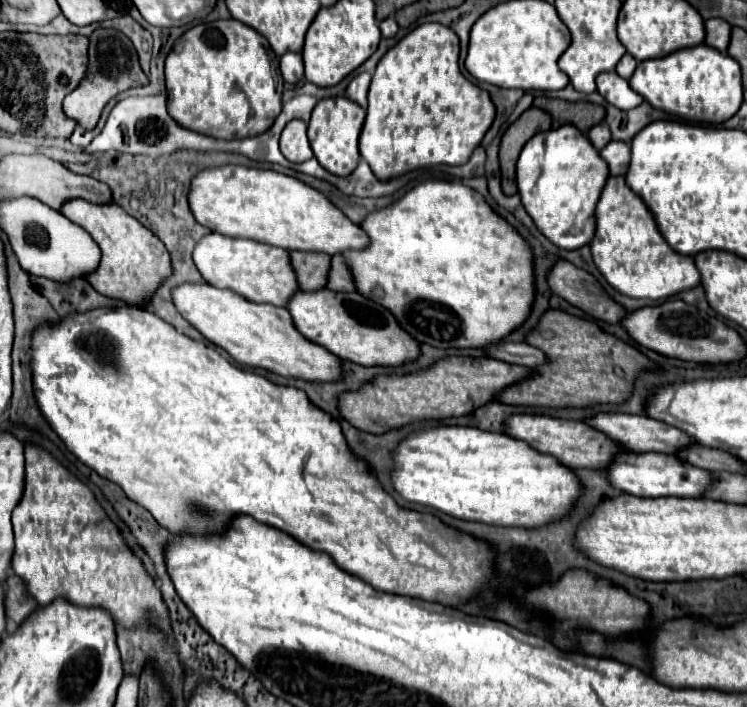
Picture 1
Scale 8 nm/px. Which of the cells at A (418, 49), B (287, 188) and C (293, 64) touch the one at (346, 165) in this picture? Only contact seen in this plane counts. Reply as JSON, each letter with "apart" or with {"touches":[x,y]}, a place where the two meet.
{"A":{"touches":[360,133]},"B":"apart","C":"apart"}

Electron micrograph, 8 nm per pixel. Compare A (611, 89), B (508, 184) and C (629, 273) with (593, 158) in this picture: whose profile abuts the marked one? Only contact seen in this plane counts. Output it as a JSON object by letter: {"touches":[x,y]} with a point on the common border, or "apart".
{"A":"apart","B":{"touches":[520,153]},"C":{"touches":[595,210]}}

